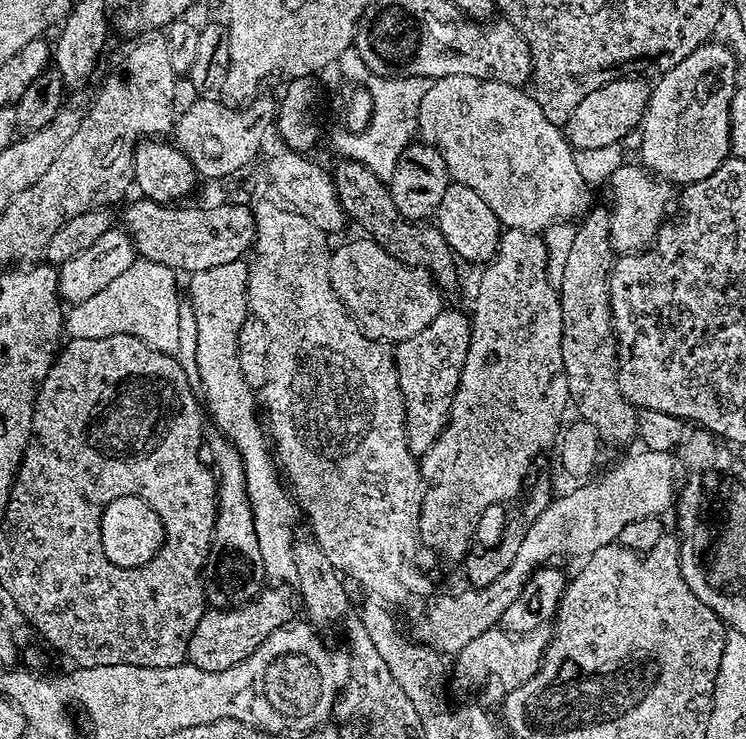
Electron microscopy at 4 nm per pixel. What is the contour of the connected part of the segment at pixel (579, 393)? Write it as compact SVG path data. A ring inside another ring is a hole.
M593 207L579 223L580 229L572 236L572 245L563 253L565 269L558 283L558 295L562 306L562 362L568 375L568 395L571 403L576 404L579 419L590 422L598 430L601 441L608 444L628 444L636 436L637 409L624 399L622 390L616 381L617 365L600 364L600 348L613 347L614 321L612 307L605 306L604 296L608 293L608 274L612 271L612 240L608 237L608 212L604 208Z

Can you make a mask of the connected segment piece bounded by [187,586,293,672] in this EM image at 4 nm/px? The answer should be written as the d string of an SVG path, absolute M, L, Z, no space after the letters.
M268 586L247 604L216 606L206 610L202 614L202 622L198 622L194 630L194 638L190 638L187 663L198 666L198 670L217 672L230 670L230 666L238 666L238 662L250 658L250 654L254 654L254 650L258 650L274 630L293 619L292 596L284 588L287 587Z

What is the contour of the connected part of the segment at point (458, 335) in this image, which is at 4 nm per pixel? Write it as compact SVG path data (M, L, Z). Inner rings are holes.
M442 310L426 330L418 330L414 338L406 338L395 345L394 363L406 410L408 448L417 458L430 450L448 424L471 341L471 319L465 313L463 316L460 312Z

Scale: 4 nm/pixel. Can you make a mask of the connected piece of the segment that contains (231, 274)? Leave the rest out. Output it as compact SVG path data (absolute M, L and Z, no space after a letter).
M243 259L230 262L226 266L214 266L212 270L198 270L187 277L188 292L186 288L187 303L192 304L195 321L198 322L198 372L202 387L202 396L206 401L207 415L216 422L219 431L238 450L238 454L244 463L246 474L246 492L252 503L254 514L254 528L258 534L258 550L262 550L262 562L264 563L264 574L272 582L295 581L296 570L294 568L294 535L292 527L296 524L298 508L290 495L289 489L282 483L281 475L278 473L277 465L274 463L273 453L270 451L270 440L266 435L266 428L260 425L262 416L256 413L258 408L258 396L252 393L253 385L244 376L238 362L238 338L240 329L246 324L246 285L248 283L248 264Z

